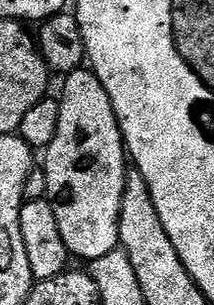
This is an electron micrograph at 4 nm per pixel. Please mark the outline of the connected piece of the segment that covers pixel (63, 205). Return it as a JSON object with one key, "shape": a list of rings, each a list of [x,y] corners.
{"shape":[[[94,70],[74,71],[62,81],[63,95],[58,96],[61,121],[57,121],[57,137],[45,148],[47,160],[42,160],[41,166],[47,174],[47,199],[57,213],[68,252],[90,261],[120,246],[119,214],[129,156],[109,93]]]}

